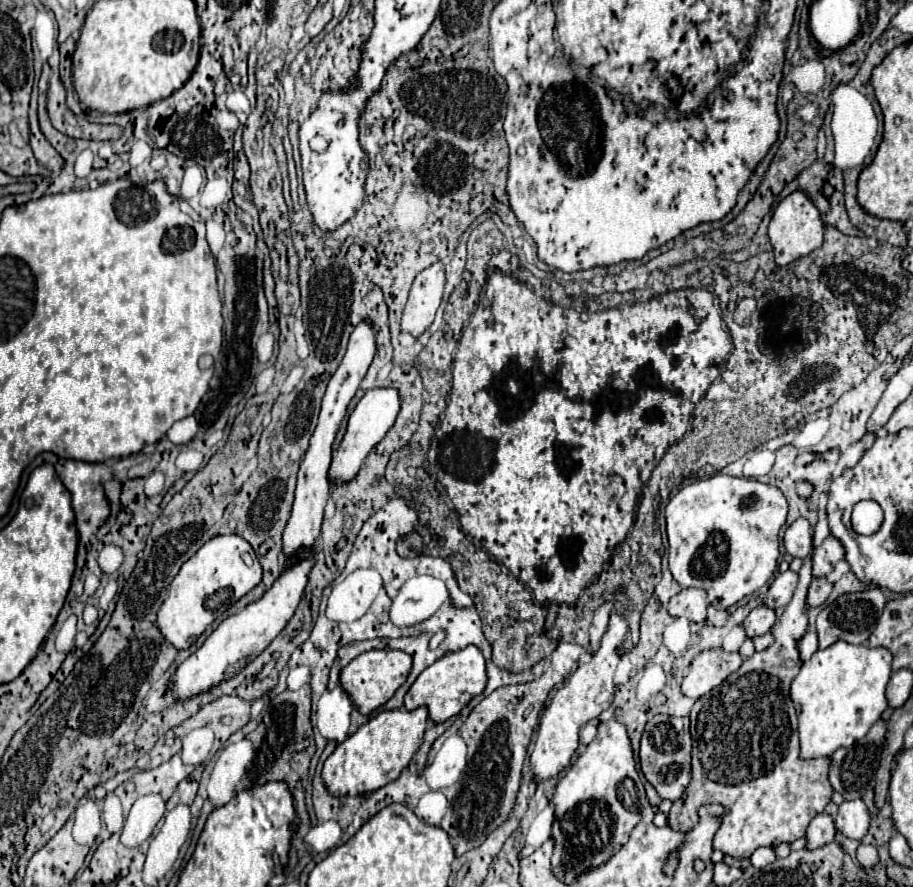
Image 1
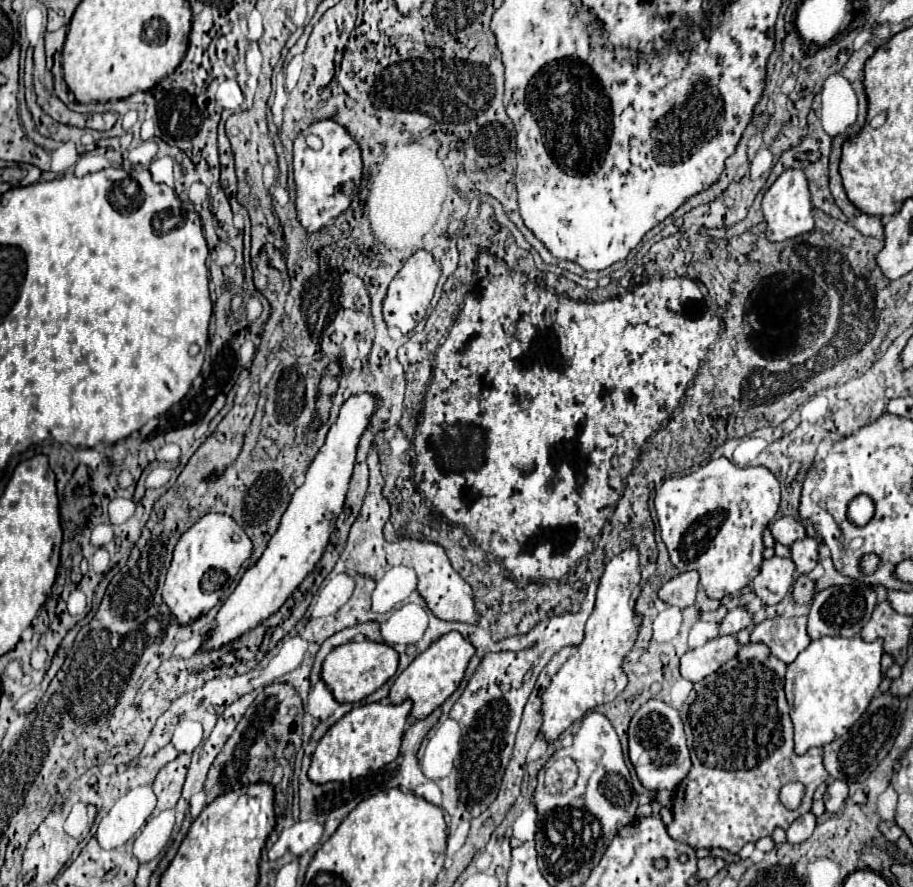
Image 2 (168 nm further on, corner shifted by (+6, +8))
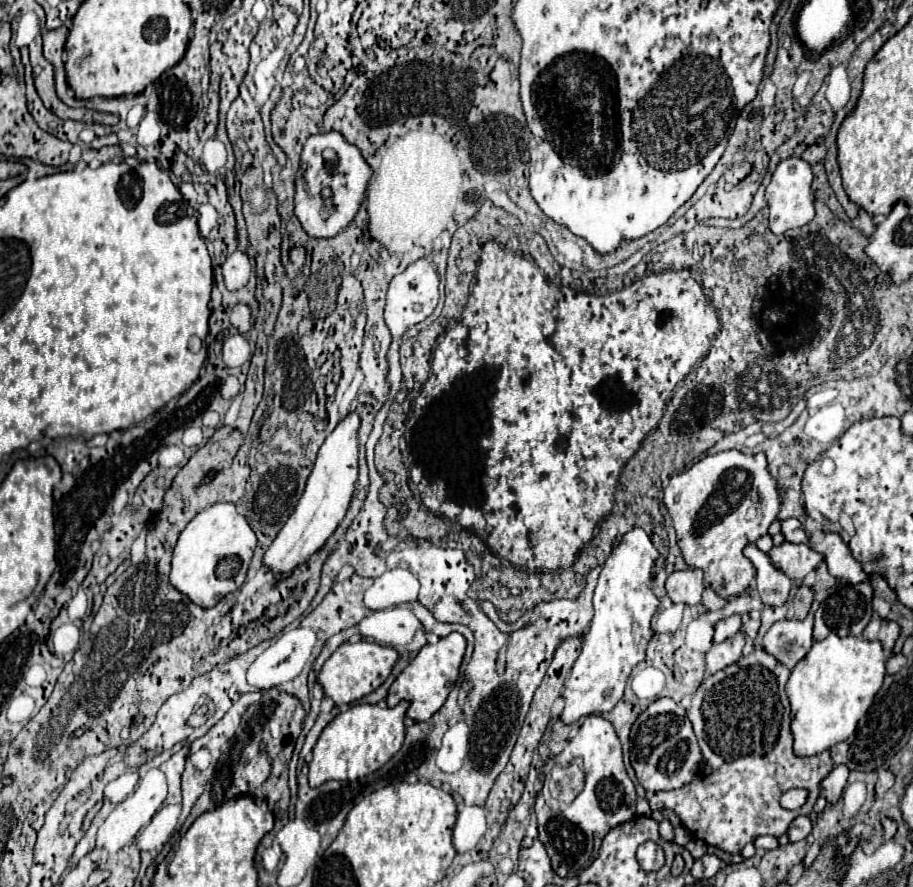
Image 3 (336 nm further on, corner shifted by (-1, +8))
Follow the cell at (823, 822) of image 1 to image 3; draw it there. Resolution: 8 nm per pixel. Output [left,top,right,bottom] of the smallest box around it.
[787,817,813,843]

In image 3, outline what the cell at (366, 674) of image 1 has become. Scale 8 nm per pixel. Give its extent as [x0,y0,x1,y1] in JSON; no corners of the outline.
[317,641,399,705]

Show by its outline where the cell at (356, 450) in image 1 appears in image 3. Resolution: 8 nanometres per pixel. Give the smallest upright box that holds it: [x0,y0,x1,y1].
[263,413,361,581]

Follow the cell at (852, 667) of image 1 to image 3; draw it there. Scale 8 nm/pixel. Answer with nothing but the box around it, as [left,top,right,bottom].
[785,633,885,757]

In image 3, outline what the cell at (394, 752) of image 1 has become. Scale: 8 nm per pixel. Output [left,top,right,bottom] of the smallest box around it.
[309,701,407,787]

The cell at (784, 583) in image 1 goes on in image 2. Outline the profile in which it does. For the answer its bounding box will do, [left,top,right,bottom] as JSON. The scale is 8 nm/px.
[754,557,794,605]

